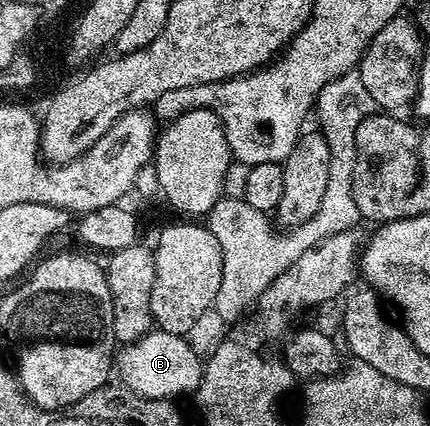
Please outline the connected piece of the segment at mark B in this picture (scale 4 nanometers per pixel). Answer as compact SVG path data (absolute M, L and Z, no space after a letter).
M156 327L128 343L132 345L118 353L118 373L120 369L123 388L155 401L177 399L183 393L195 394L204 374L204 361L188 340L187 336Z

